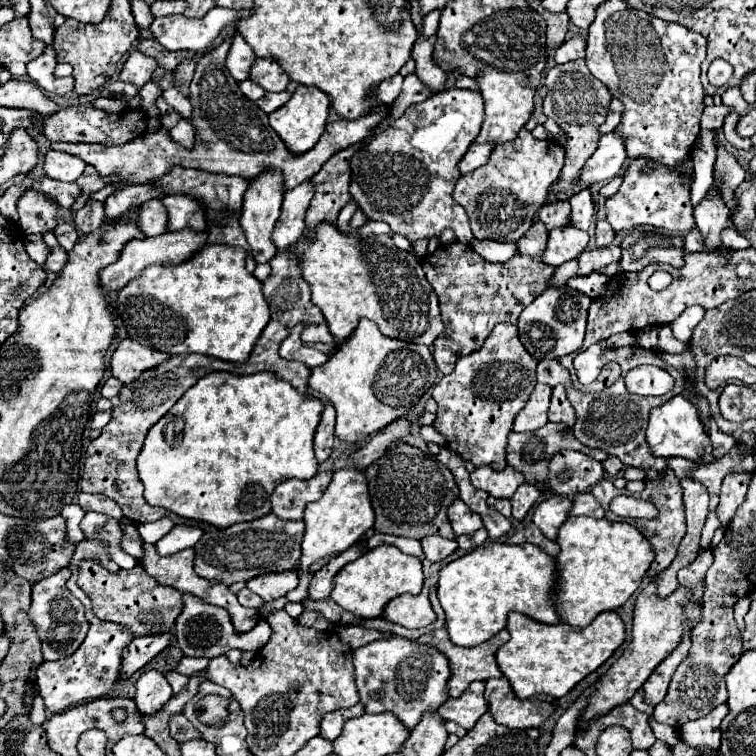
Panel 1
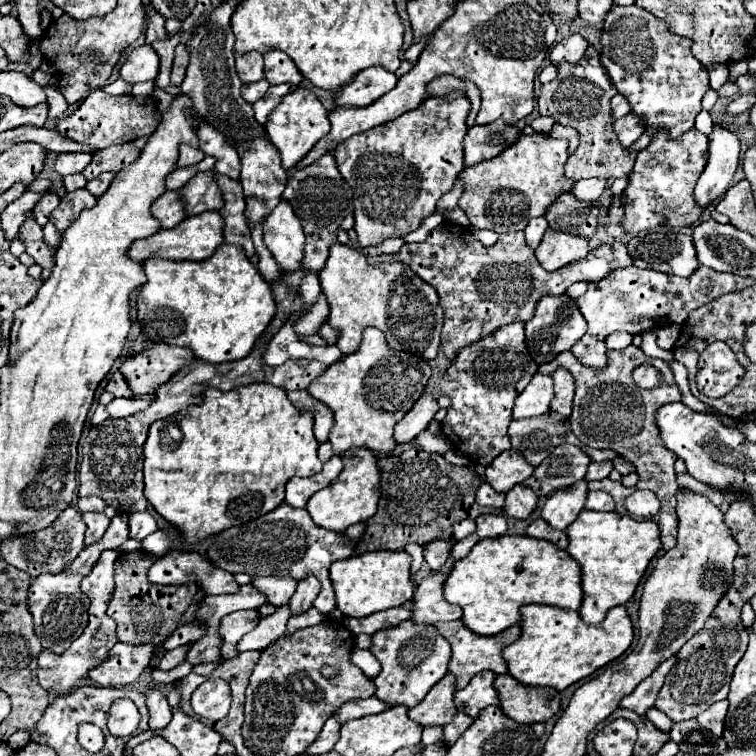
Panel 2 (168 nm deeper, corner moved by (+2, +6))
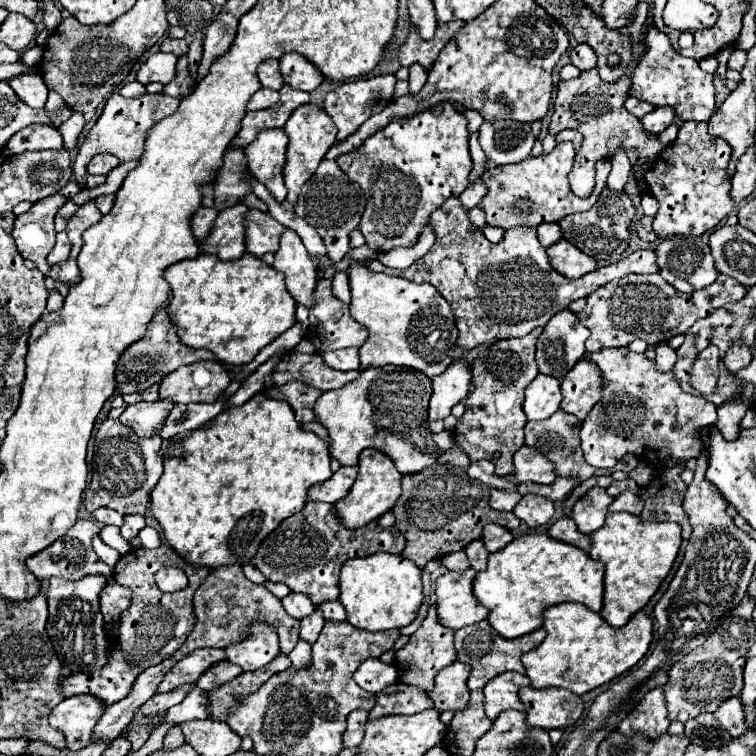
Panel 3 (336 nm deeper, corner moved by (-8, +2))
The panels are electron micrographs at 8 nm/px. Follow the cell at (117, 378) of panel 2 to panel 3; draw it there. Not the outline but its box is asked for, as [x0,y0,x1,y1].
[123,384,159,403]

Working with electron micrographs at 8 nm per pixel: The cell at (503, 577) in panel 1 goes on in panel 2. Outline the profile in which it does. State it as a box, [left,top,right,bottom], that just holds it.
[443,535,581,635]

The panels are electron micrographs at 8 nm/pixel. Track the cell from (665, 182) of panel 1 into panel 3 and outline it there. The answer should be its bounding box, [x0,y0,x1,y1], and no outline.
[645,121,735,239]

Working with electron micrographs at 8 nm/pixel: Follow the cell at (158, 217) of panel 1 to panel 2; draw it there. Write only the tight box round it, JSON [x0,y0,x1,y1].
[151,191,185,229]

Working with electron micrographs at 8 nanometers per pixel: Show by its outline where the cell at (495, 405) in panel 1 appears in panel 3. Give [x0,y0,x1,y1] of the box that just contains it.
[453,331,541,477]

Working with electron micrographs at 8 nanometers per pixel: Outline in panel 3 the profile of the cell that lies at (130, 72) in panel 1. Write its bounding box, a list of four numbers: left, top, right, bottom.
[137,53,177,85]

